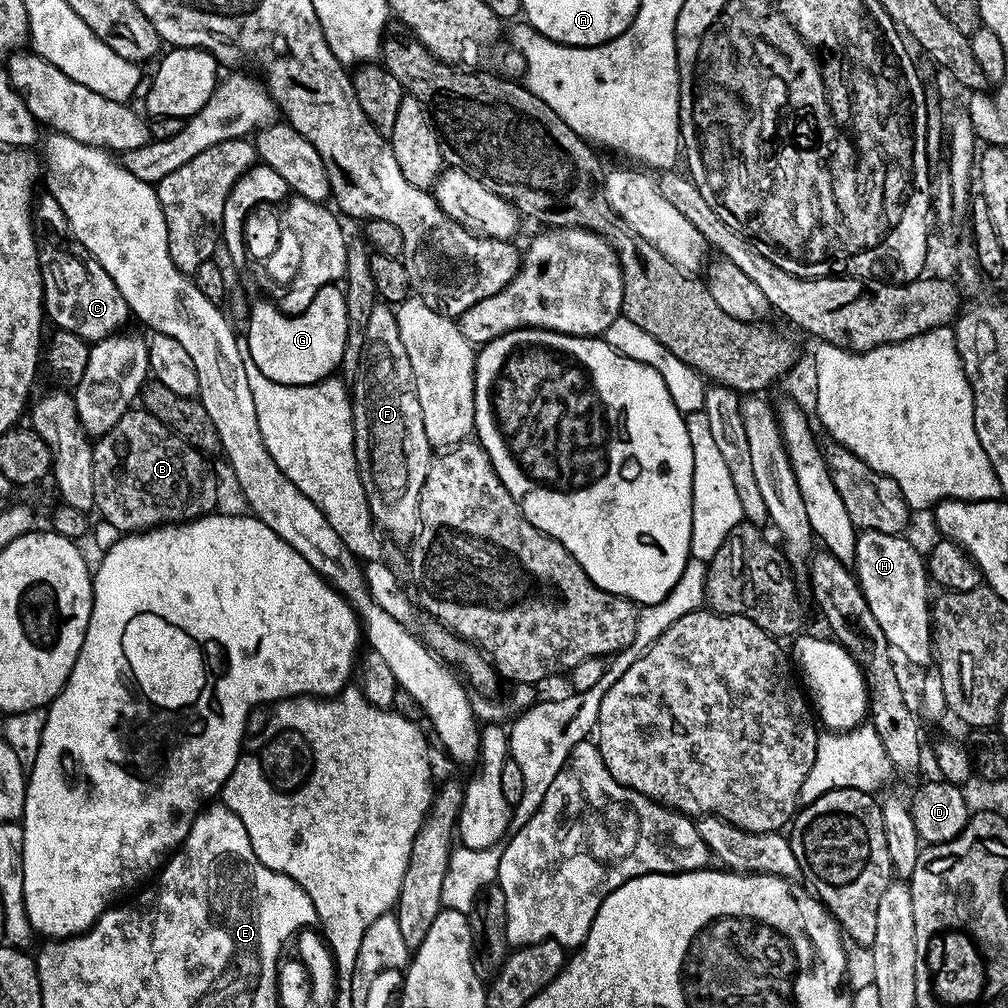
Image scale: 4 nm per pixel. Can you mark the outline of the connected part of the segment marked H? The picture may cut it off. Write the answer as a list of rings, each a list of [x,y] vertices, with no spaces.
[[[878,530],[861,531],[857,538],[856,563],[854,575],[860,583],[862,594],[870,606],[870,614],[882,626],[882,634],[886,634],[889,648],[900,652],[912,664],[928,666],[934,660],[934,641],[932,638],[932,613],[930,611],[930,596],[928,600],[928,570],[925,557],[910,541],[907,535],[882,534]]]

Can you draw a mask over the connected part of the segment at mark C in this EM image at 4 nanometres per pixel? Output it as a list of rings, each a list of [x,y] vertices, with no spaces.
[[[47,194],[40,195],[35,197],[32,209],[32,233],[40,254],[45,317],[51,323],[53,320],[59,331],[78,334],[78,338],[89,342],[119,333],[125,327],[123,324],[130,320],[122,290],[114,286],[114,278],[102,270],[99,262],[73,240],[66,214],[62,214],[56,199]]]

